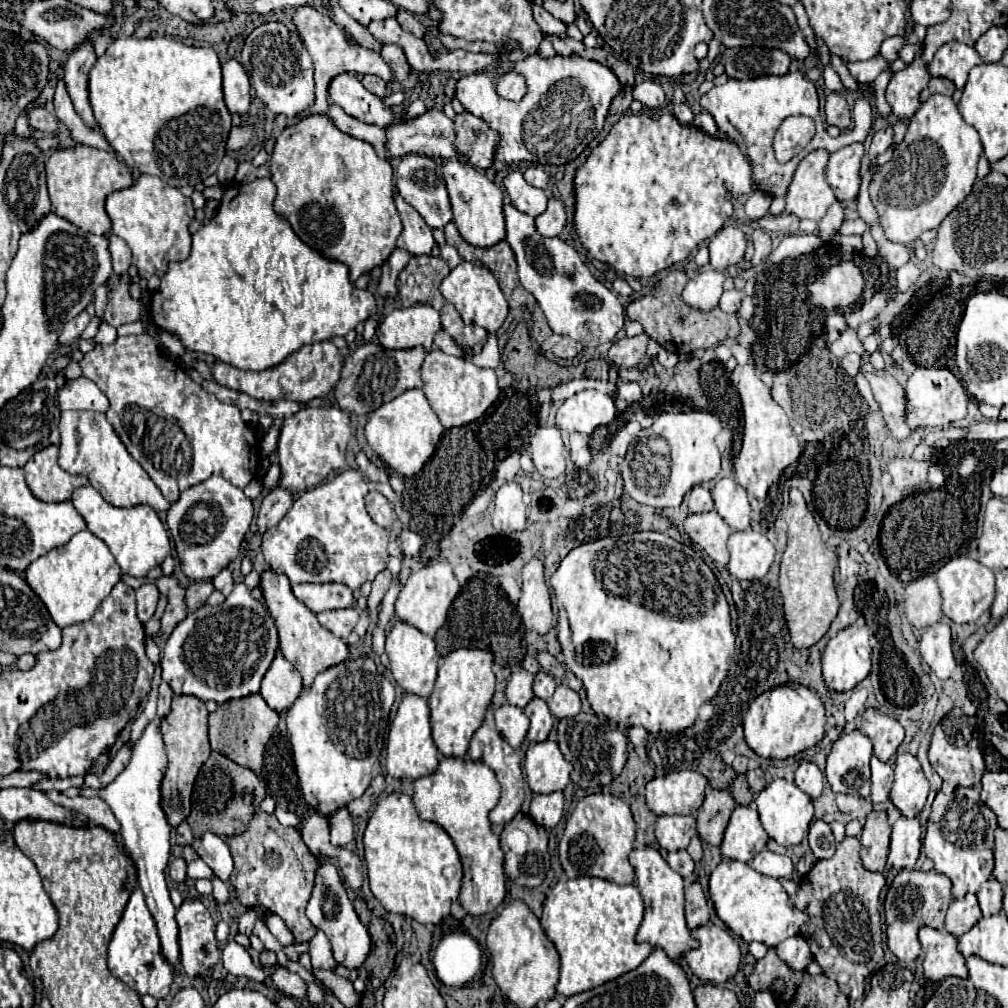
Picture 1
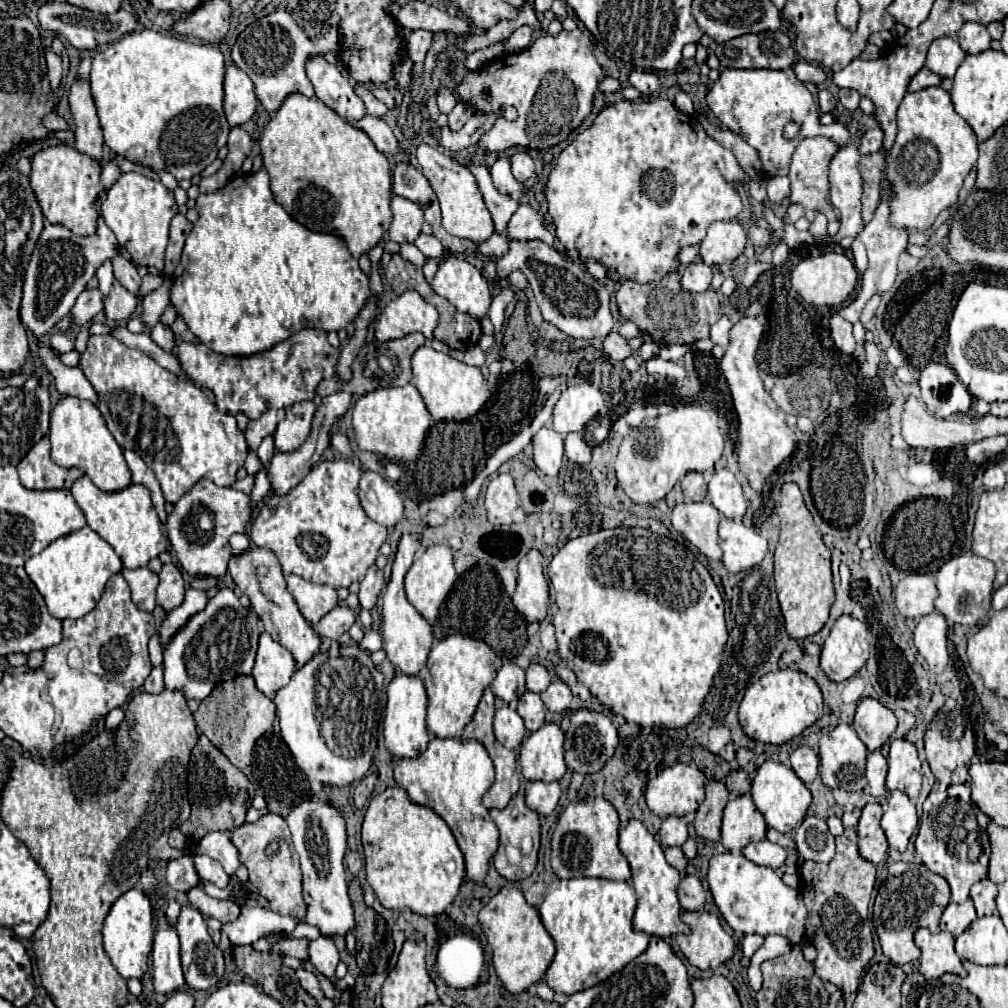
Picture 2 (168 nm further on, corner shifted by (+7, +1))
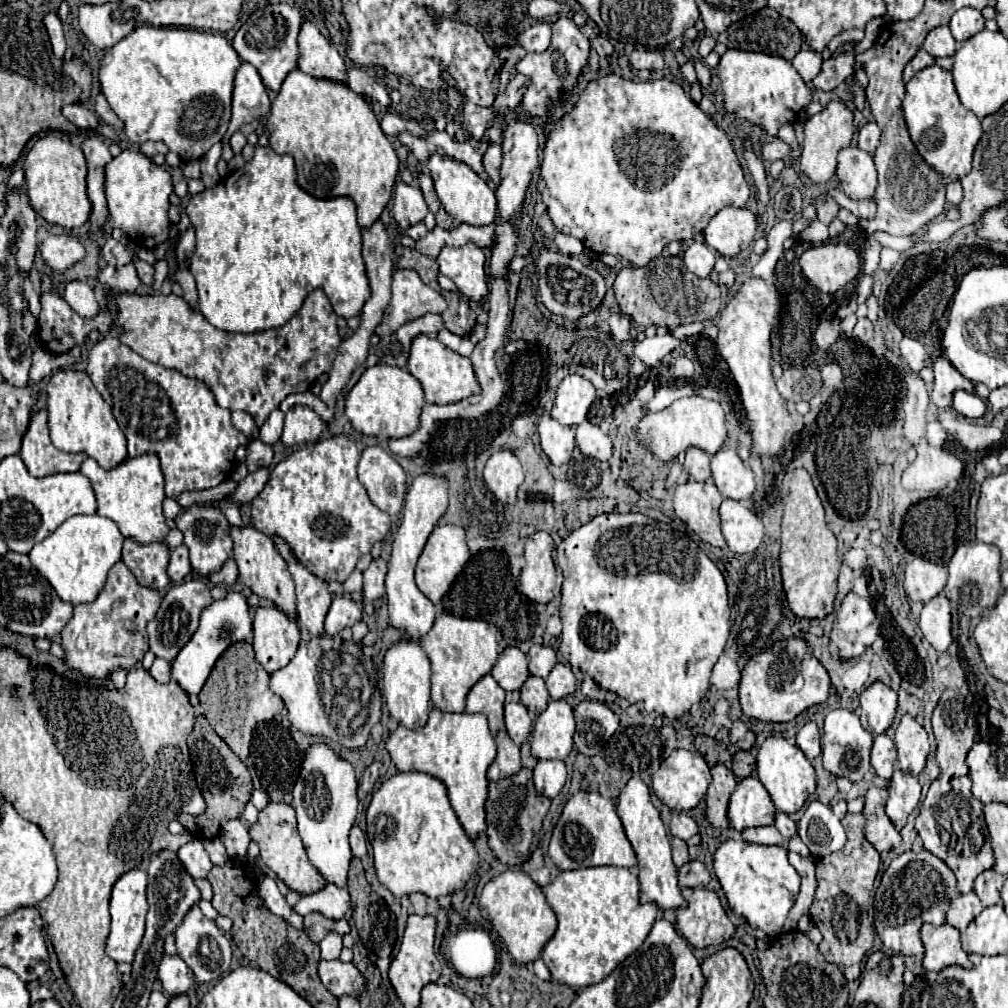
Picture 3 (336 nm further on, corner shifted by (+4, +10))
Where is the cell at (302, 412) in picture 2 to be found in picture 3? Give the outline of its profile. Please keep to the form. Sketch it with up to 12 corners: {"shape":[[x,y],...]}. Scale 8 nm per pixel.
{"shape":[[313,409],[285,413],[281,441],[289,447],[317,441],[325,423]]}

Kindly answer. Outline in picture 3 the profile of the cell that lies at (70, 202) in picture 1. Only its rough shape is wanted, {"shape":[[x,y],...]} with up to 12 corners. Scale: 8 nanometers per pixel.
{"shape":[[53,135],[27,153],[29,201],[45,221],[87,225],[87,161]]}

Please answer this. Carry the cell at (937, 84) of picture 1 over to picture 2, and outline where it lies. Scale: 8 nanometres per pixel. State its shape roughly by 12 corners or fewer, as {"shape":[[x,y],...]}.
{"shape":[[922,68],[908,86],[916,92],[928,86],[938,86],[940,76],[928,68]]}

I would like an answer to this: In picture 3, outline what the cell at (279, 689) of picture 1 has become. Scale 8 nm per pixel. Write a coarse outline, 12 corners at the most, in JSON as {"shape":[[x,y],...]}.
{"shape":[[277,607],[253,617],[253,649],[267,673],[297,653],[299,629]]}

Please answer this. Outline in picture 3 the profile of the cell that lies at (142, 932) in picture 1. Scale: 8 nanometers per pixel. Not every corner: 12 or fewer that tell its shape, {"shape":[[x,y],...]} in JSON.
{"shape":[[125,873],[111,893],[107,955],[135,961],[145,933],[147,873]]}

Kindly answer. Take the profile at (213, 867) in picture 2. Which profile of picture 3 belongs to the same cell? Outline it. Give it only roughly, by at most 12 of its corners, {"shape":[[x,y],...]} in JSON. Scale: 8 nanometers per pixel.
{"shape":[[207,839],[209,859],[213,865],[227,863],[227,851],[219,839]]}

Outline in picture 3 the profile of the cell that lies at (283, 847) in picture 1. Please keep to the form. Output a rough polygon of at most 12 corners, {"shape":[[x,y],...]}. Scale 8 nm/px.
{"shape":[[269,803],[249,837],[299,895],[325,887],[297,835],[295,809]]}

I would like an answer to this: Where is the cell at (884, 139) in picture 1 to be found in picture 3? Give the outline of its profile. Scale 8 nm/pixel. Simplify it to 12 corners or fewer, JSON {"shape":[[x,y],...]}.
{"shape":[[875,121],[859,129],[859,147],[875,153],[881,129]]}

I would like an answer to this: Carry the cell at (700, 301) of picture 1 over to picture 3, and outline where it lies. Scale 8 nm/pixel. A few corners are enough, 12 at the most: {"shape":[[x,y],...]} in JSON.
{"shape":[[695,241],[683,251],[687,269],[697,277],[709,277],[715,253]]}

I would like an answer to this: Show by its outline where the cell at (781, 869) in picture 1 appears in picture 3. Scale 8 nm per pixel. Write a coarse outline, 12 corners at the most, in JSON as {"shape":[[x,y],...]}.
{"shape":[[775,825],[745,829],[741,837],[755,845],[783,845]]}

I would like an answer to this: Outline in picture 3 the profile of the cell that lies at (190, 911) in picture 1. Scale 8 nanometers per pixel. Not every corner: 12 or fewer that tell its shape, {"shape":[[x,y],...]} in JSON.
{"shape":[[193,905],[175,931],[199,983],[229,971],[231,945]]}

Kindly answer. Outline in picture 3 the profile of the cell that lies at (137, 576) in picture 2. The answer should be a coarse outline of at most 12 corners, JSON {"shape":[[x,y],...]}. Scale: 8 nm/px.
{"shape":[[125,539],[123,563],[143,587],[169,585],[163,543]]}

